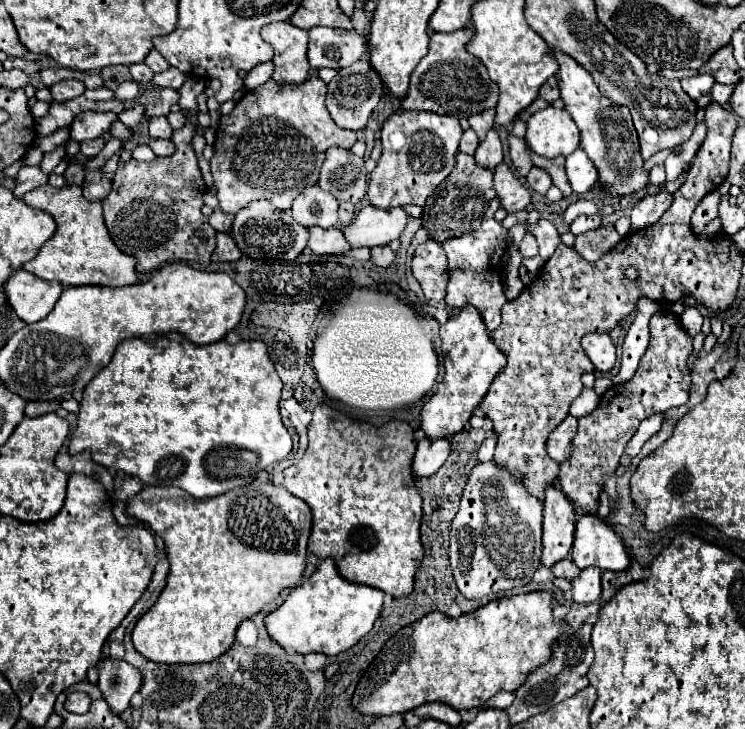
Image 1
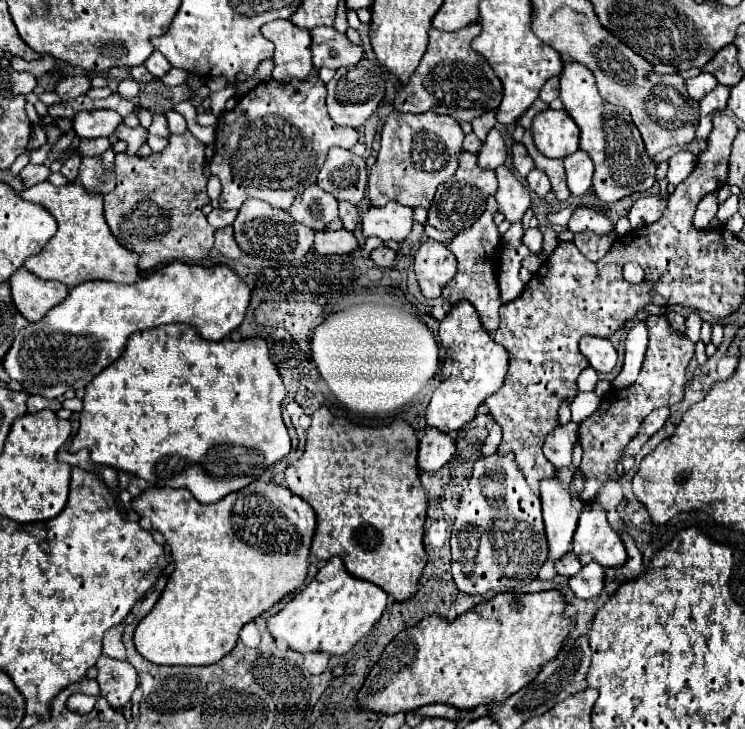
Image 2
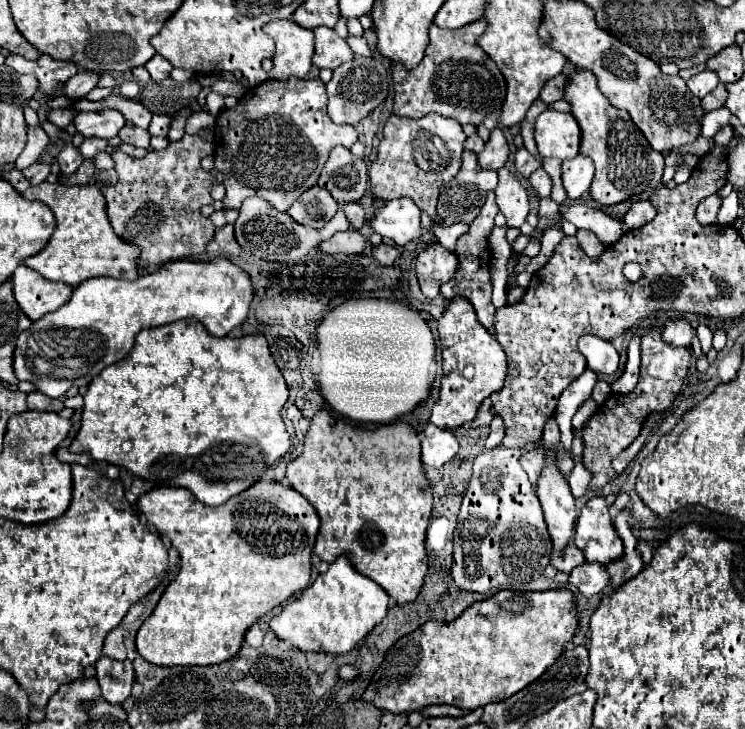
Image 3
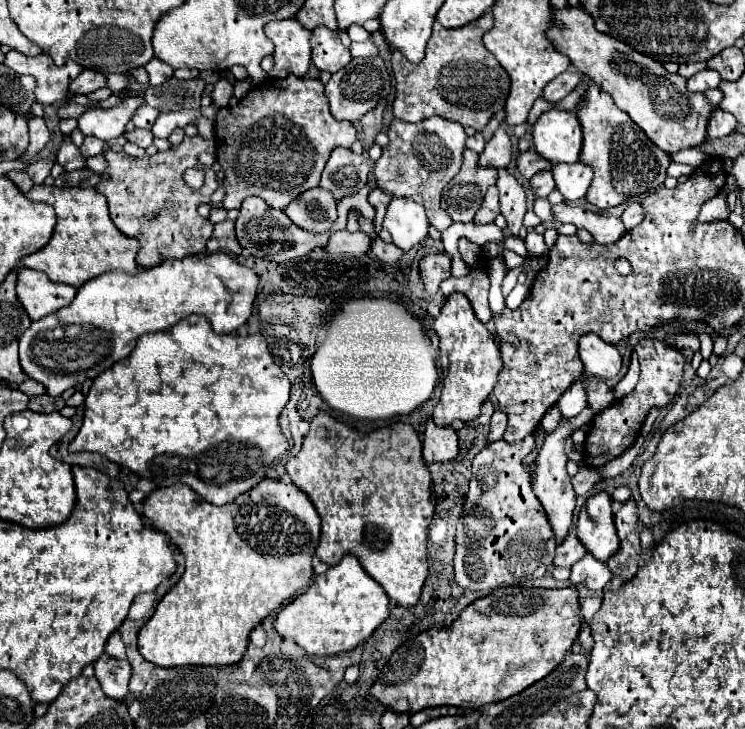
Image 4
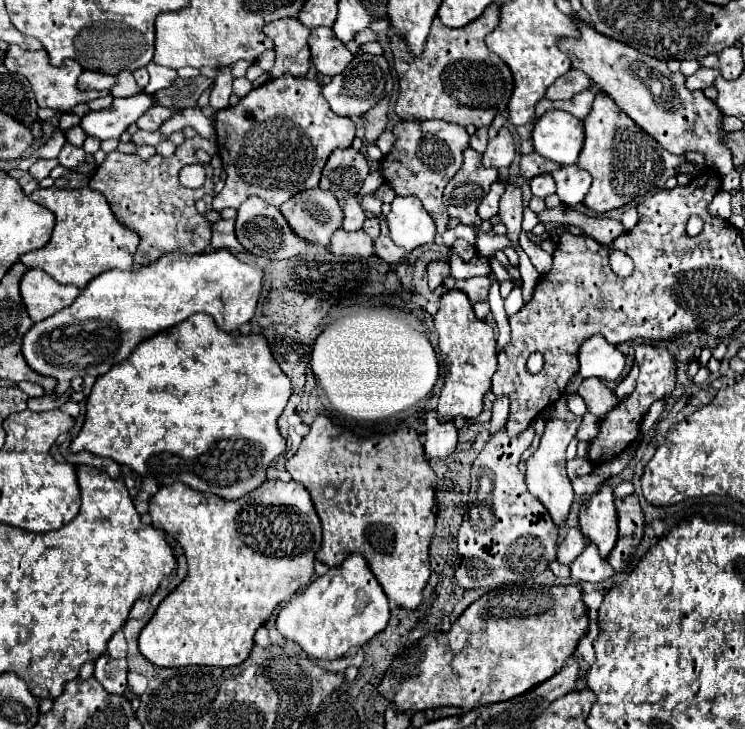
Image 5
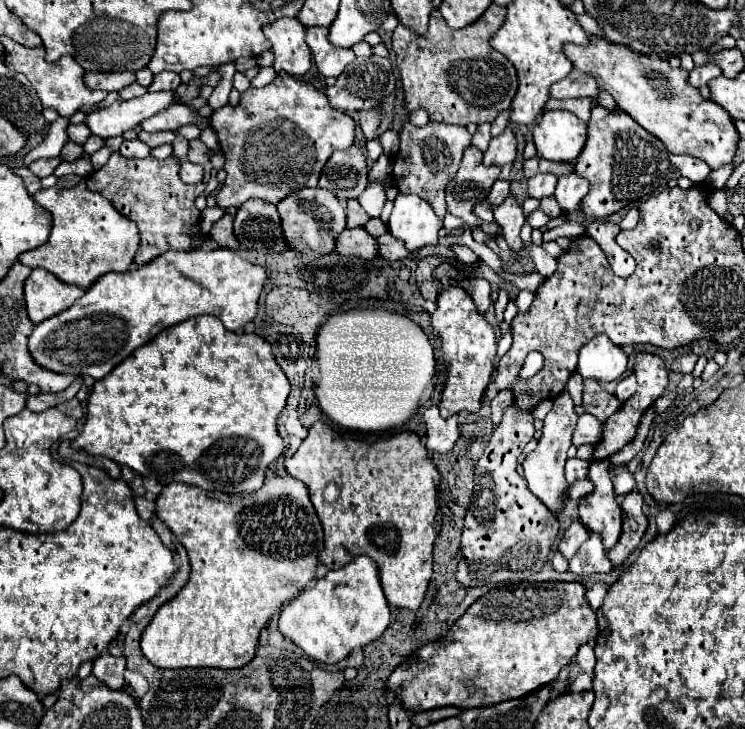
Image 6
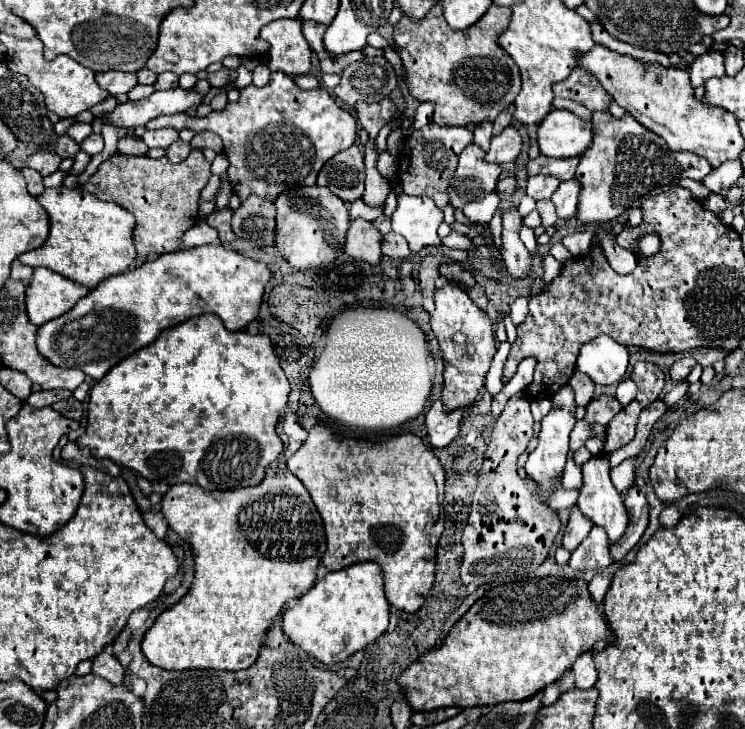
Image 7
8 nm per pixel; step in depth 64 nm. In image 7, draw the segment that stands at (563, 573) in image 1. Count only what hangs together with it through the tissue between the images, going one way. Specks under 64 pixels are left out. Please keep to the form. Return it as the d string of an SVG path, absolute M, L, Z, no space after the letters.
M574 506L572 508L572 514L570 514L570 520L568 520L568 526L564 530L564 538L562 538L562 548L566 548L568 552L574 552L580 542L588 536L588 532L592 530L592 522L588 518L582 516L582 512Z

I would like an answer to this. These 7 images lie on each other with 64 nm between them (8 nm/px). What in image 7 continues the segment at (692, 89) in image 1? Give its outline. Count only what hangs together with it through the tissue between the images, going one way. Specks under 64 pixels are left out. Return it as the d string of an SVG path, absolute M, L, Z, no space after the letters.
M720 52L698 56L692 62L690 80L692 80L694 88L702 86L708 78L714 78L714 76L724 76L724 56Z

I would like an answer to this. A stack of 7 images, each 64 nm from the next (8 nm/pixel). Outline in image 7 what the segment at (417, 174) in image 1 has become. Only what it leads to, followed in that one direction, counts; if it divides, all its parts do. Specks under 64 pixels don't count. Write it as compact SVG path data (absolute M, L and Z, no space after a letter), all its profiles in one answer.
M426 124L424 128L408 128L410 134L404 140L402 156L398 158L398 178L404 194L428 196L438 208L448 206L448 186L454 178L460 152L472 144L472 132L468 128L448 128L438 124Z

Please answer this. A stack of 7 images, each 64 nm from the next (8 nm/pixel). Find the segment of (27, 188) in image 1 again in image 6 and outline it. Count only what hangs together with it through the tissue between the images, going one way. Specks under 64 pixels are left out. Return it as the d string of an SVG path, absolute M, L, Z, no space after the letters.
M42 158L42 160L32 162L28 168L30 168L38 178L44 178L44 176L50 176L58 164L60 164L60 158Z

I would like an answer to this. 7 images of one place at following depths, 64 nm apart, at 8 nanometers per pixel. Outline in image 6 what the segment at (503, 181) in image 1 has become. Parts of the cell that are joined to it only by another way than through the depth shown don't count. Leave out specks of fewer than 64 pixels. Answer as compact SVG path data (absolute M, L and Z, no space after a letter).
M508 194L506 200L494 210L494 218L496 222L502 226L504 230L504 240L508 242L508 246L512 248L512 256L518 256L522 252L522 240L520 240L520 228L524 224L524 212L522 206L518 204L514 194Z

